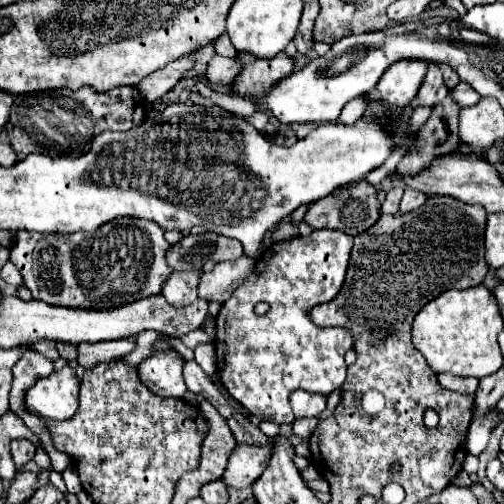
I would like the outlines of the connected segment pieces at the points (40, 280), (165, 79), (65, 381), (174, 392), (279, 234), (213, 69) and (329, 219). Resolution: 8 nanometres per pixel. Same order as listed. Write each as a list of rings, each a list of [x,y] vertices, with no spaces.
[[[115,219],[91,237],[81,231],[69,239],[17,231],[11,245],[11,263],[21,271],[33,299],[49,305],[105,311],[161,293],[163,281],[171,275],[165,261],[169,243],[163,233],[163,227],[145,219]]]
[[[187,55],[187,57],[179,57],[177,61],[165,65],[163,69],[157,69],[153,71],[149,77],[145,77],[141,83],[139,83],[139,91],[141,95],[145,95],[145,99],[149,103],[161,99],[169,89],[175,87],[175,83],[183,77],[183,73],[187,69],[191,69],[193,65],[193,55]]]
[[[63,367],[53,375],[39,379],[25,393],[25,409],[31,415],[45,419],[67,421],[75,415],[79,405],[79,379],[75,369]]]
[[[151,355],[139,363],[137,375],[149,391],[159,397],[181,399],[187,393],[185,381],[181,379],[181,355]]]
[[[285,217],[281,223],[279,223],[279,229],[273,233],[273,241],[283,241],[283,239],[291,239],[291,237],[297,237],[299,231],[297,227],[291,223],[289,217]]]
[[[215,55],[209,61],[207,67],[207,81],[211,87],[219,87],[219,85],[229,85],[233,81],[233,77],[237,77],[237,71],[241,69],[241,65],[235,59],[227,59],[227,57],[219,57]]]
[[[359,179],[351,185],[339,187],[325,199],[309,203],[303,221],[309,223],[313,229],[337,229],[337,231],[345,231],[347,235],[355,237],[355,235],[367,231],[373,223],[377,223],[379,207],[381,207],[381,203],[377,199],[377,189],[373,185],[369,185],[365,179]]]

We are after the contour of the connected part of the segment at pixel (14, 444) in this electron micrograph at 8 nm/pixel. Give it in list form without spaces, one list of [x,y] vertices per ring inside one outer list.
[[[13,439],[11,441],[11,455],[13,455],[13,461],[15,461],[17,469],[21,469],[27,461],[33,459],[35,445],[29,439]]]

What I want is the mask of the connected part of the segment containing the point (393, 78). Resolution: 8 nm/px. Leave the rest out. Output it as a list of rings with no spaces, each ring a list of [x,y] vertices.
[[[395,63],[393,67],[389,67],[389,71],[385,71],[381,83],[377,83],[377,91],[387,105],[405,109],[415,99],[425,73],[427,63]]]

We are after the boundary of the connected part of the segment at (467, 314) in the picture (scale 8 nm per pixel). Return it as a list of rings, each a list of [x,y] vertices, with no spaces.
[[[477,285],[465,291],[445,291],[437,299],[429,301],[413,321],[413,345],[425,357],[427,365],[435,373],[451,373],[459,377],[485,377],[503,367],[503,355],[499,351],[497,335],[503,329],[501,313],[495,295]]]

